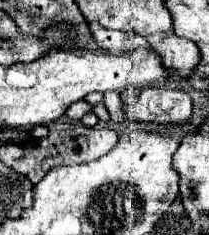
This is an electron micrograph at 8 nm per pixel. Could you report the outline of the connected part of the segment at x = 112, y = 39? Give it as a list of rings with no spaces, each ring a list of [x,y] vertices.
[[[104,27],[92,31],[92,37],[100,49],[112,49],[114,53],[134,51],[136,47],[148,47],[144,37],[140,37],[136,33],[114,31],[114,29],[104,29]]]

